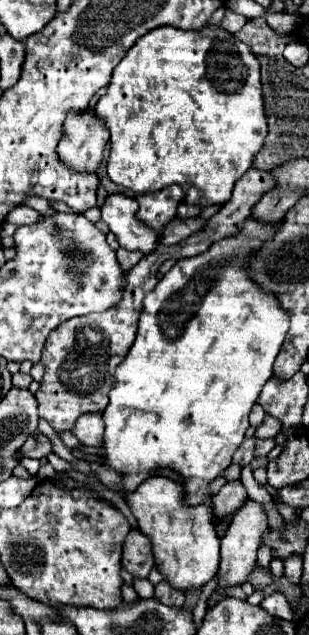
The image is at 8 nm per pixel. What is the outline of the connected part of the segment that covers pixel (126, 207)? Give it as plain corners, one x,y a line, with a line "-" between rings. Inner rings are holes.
118,192
118,194
106,196
100,208
100,214
122,248
150,254
152,250
156,250
160,234
142,226
136,220
136,210
138,210
136,198
130,198

